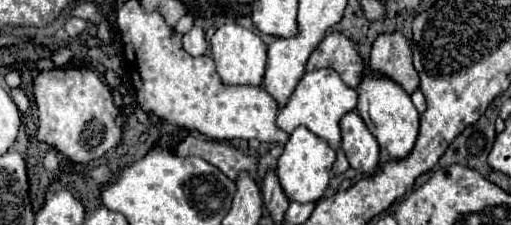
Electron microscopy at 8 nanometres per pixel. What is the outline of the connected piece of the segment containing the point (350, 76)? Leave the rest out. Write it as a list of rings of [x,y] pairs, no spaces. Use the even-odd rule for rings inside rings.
[[[341,32],[327,34],[309,56],[307,70],[319,70],[327,66],[337,70],[341,80],[351,88],[359,86],[365,72],[365,60],[359,54],[355,42]]]

